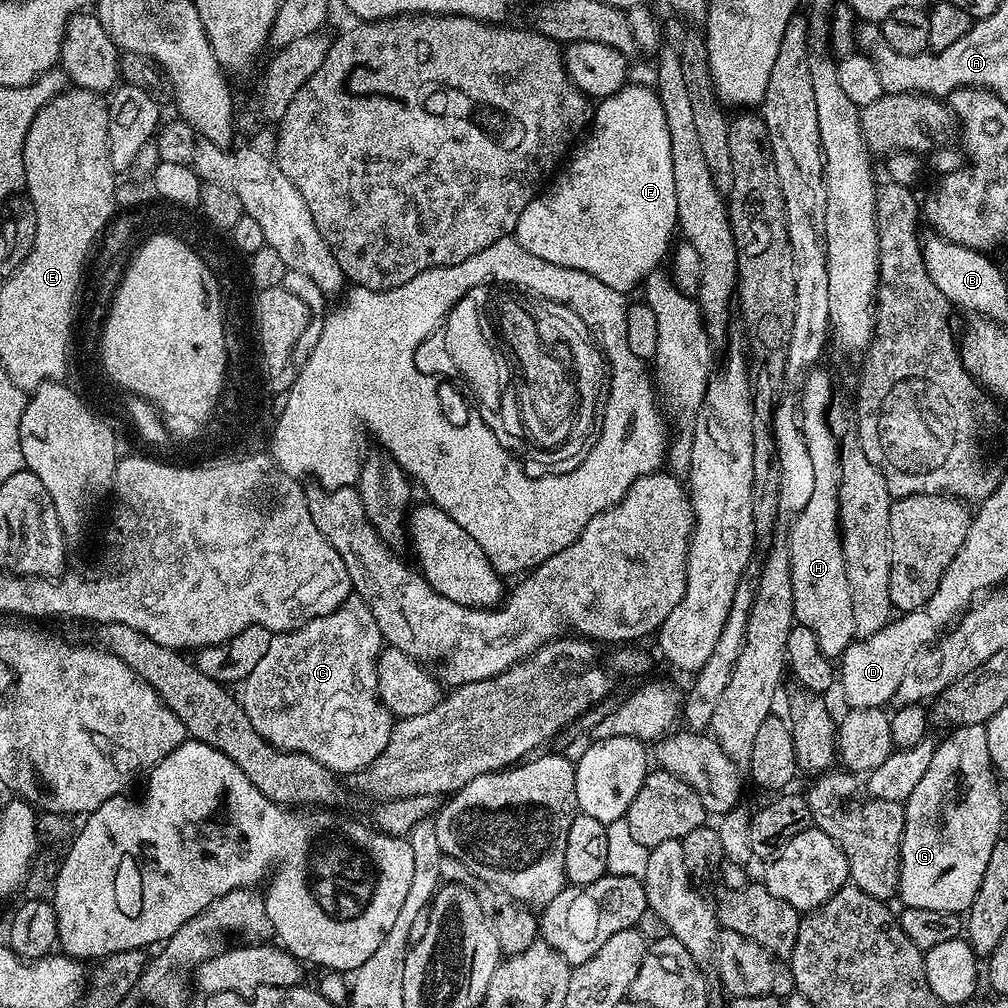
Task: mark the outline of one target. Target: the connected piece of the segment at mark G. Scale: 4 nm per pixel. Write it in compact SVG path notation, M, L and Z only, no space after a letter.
M971 724L961 728L953 728L947 733L943 741L937 743L934 750L934 758L930 758L930 767L918 786L914 786L914 794L910 794L903 801L904 806L904 833L900 843L900 887L898 889L899 903L905 908L917 908L918 910L942 910L943 912L954 912L957 914L967 913L968 907L974 902L974 894L978 894L978 886L982 886L982 874L986 874L986 862L990 862L990 850L1002 839L1000 827L1004 824L1004 800L1000 797L1000 788L996 785L997 773L992 767L990 750L986 750L986 730L982 724Z

